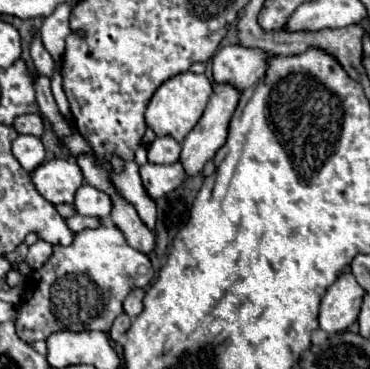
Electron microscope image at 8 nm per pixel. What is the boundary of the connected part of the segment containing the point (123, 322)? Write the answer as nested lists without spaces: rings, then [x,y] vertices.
[[[122,313],[116,321],[114,321],[114,325],[112,325],[112,331],[110,331],[110,339],[112,341],[116,341],[116,343],[122,343],[124,341],[124,337],[126,337],[126,331],[128,331],[128,327],[130,327],[130,317],[126,315],[126,313]]]

